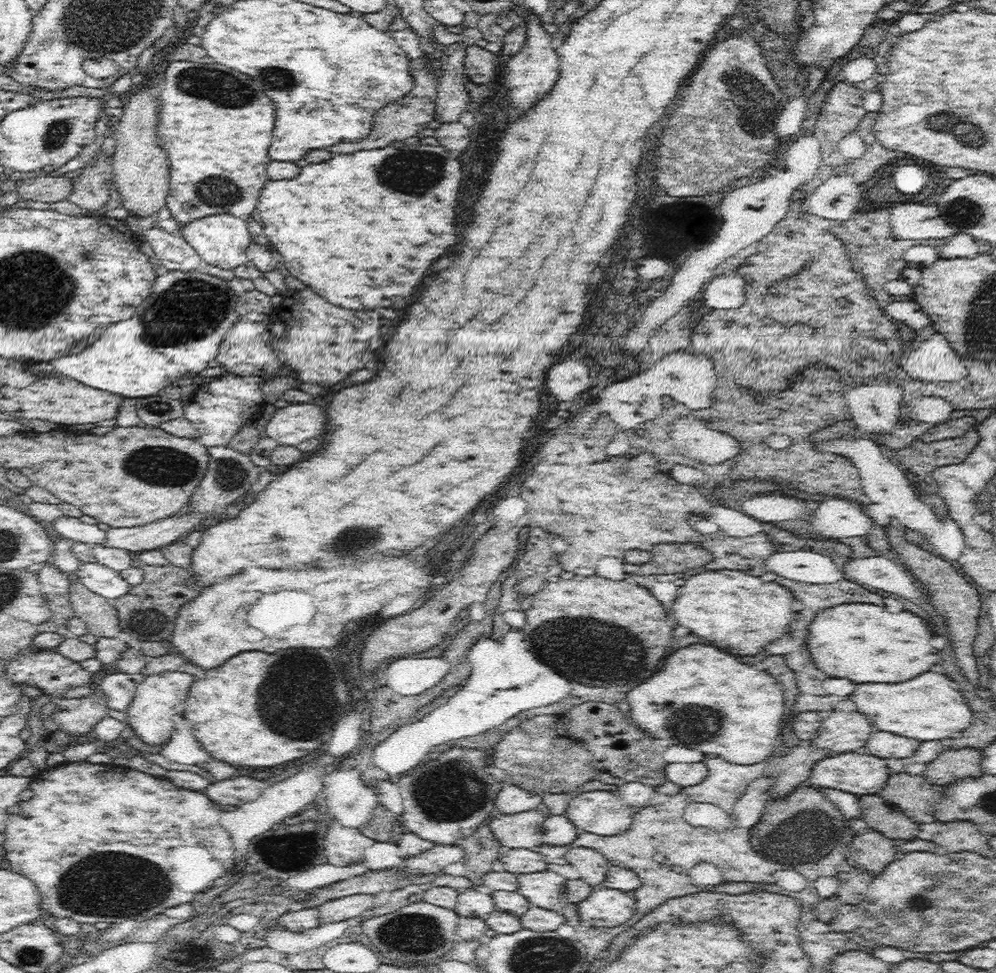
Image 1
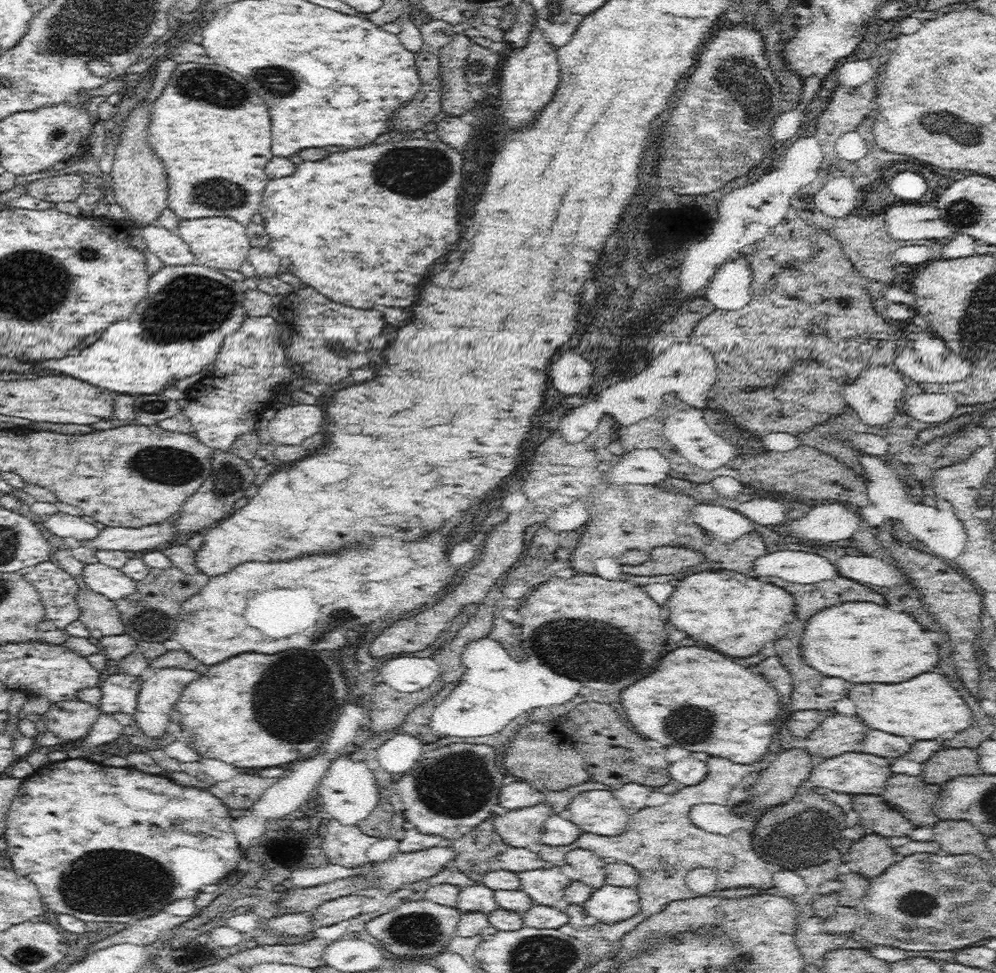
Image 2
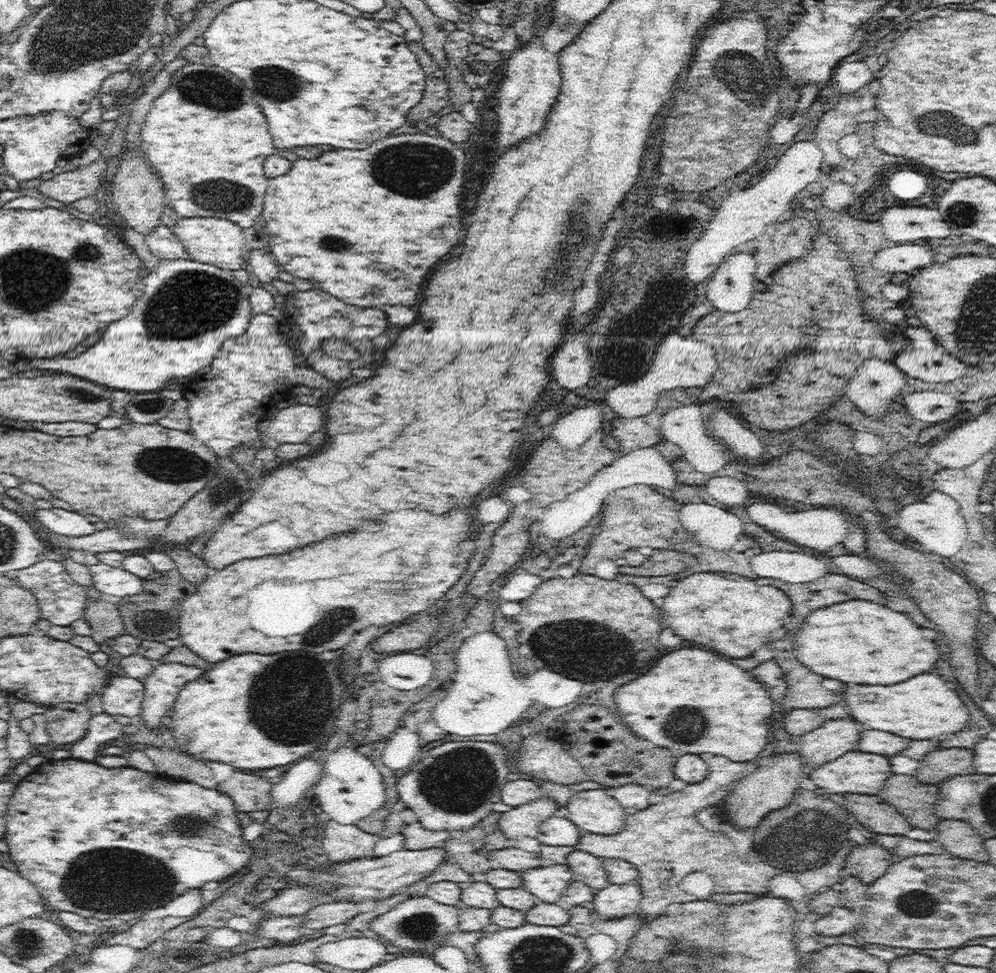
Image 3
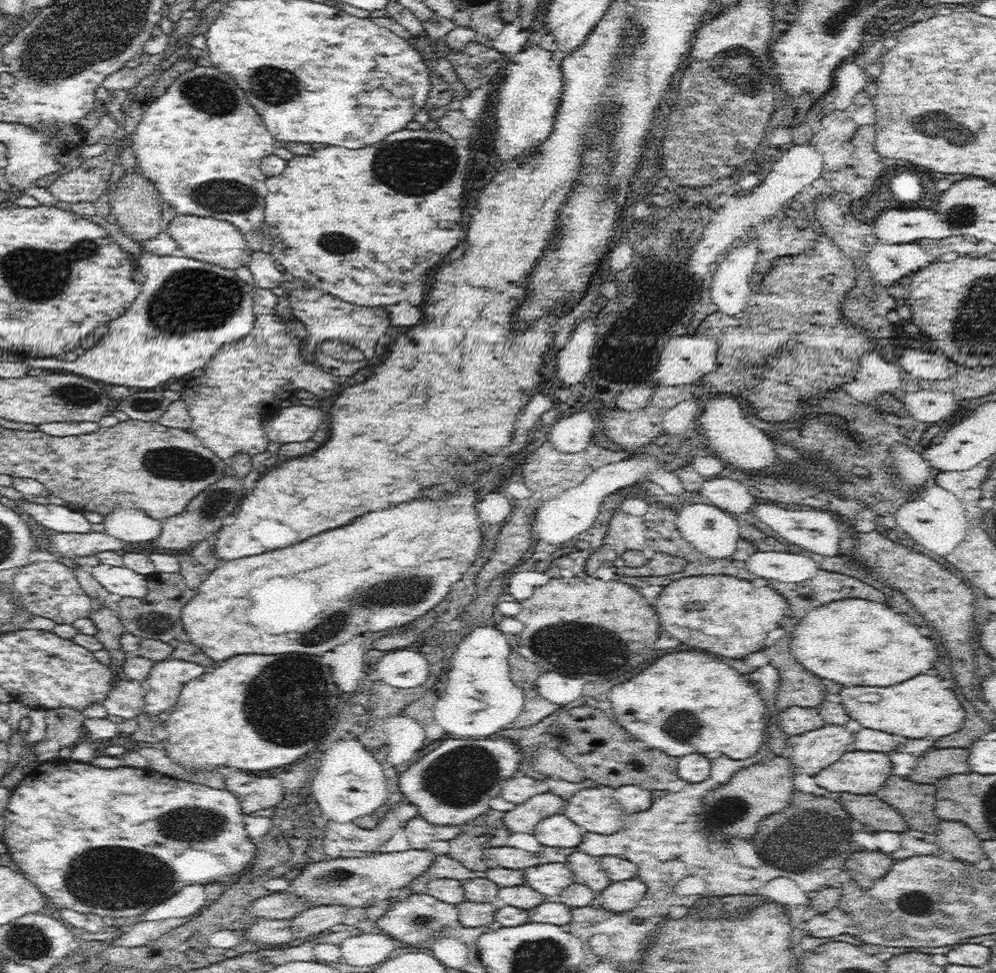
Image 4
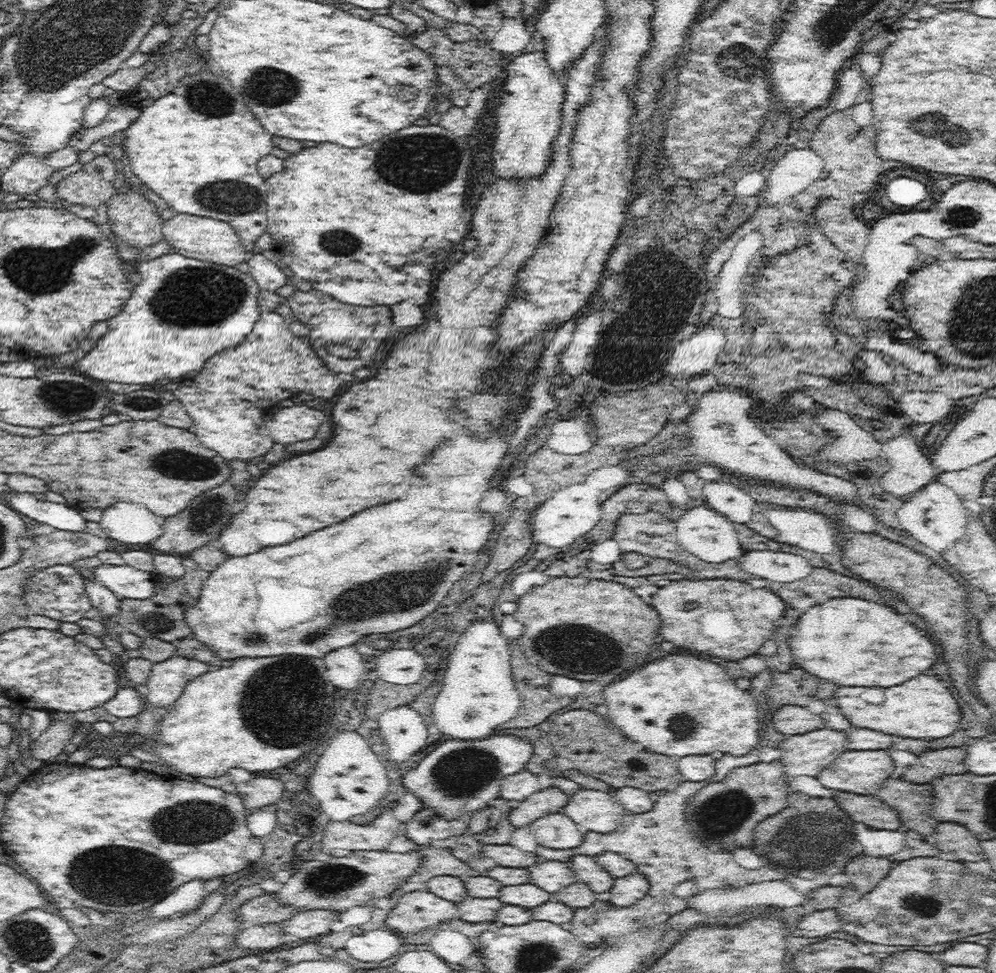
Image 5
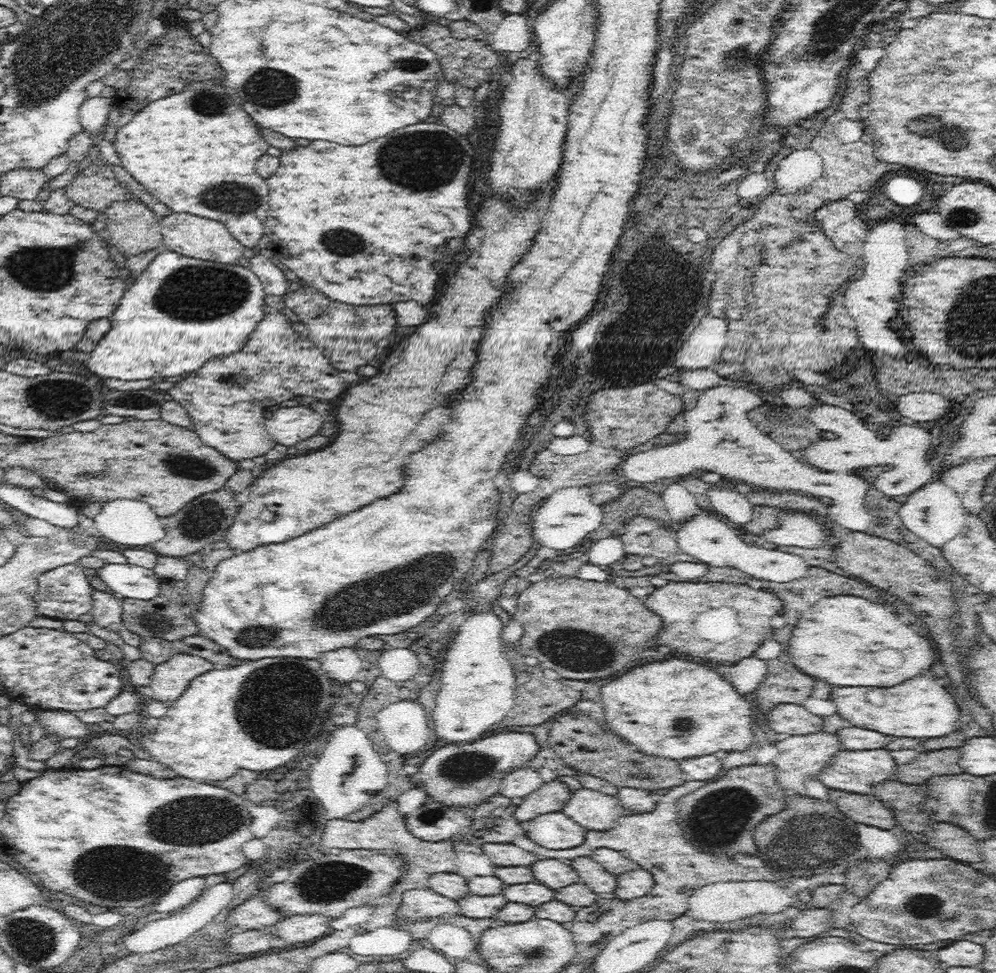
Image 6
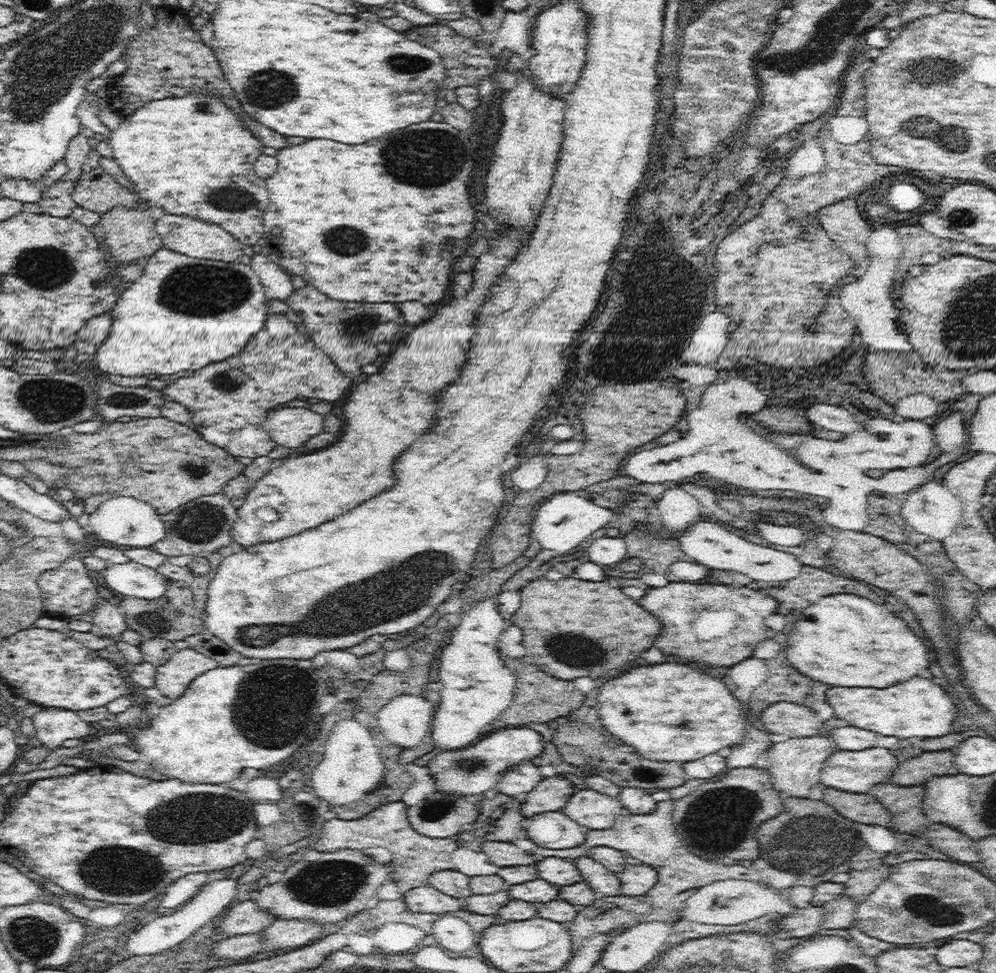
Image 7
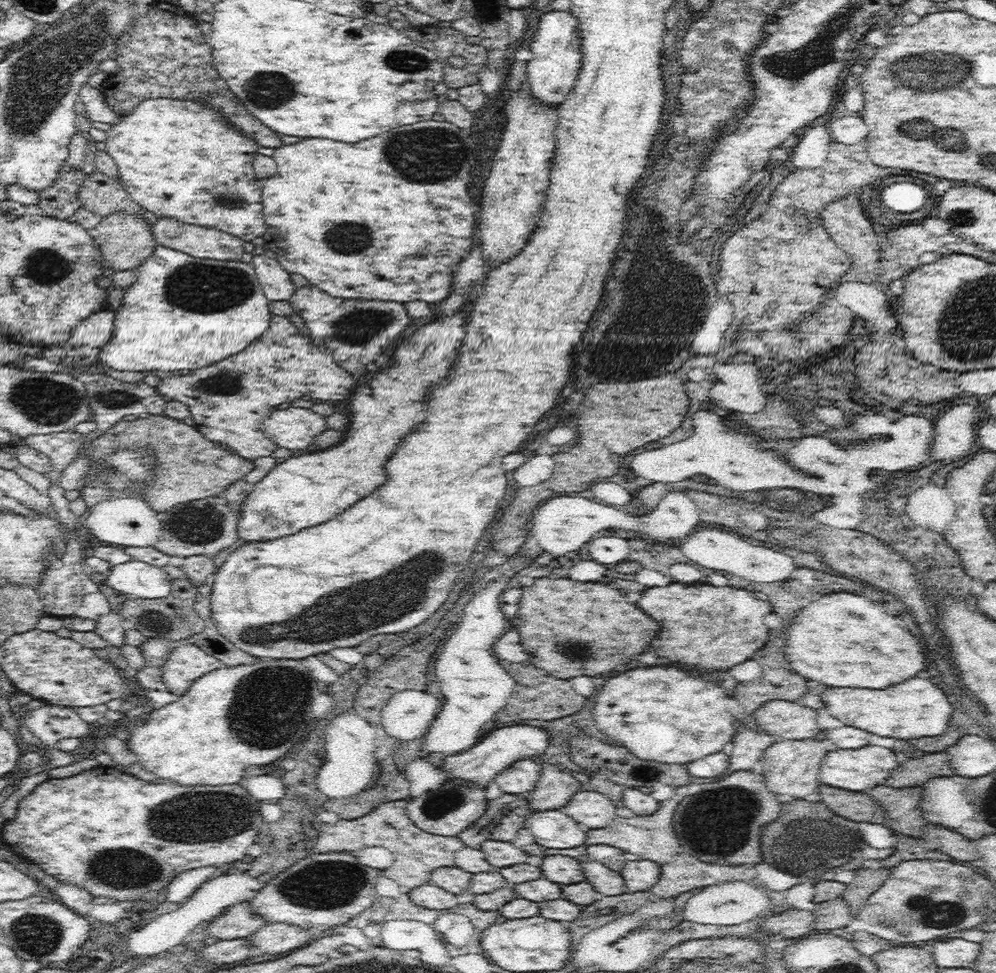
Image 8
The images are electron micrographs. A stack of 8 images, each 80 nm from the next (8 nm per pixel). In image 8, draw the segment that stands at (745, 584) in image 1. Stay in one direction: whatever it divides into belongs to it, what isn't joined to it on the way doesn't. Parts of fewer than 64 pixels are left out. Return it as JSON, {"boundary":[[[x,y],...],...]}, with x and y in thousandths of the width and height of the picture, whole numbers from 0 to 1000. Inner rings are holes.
{"boundary":[[[671,600],[651,604],[641,617],[641,623],[653,631],[663,643],[663,654],[655,658],[661,674],[681,682],[691,682],[695,689],[731,689],[748,678],[771,660],[767,633],[775,629],[773,619],[743,604],[721,604],[715,600]]]}

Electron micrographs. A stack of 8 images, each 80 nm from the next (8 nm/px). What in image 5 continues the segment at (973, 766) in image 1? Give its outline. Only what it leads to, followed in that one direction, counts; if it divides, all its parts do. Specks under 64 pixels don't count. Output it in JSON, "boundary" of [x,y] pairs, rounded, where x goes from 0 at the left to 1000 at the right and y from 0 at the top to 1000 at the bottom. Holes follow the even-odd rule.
{"boundary":[[[946,769],[946,771],[934,771],[920,779],[916,787],[908,791],[906,798],[916,798],[914,804],[934,804],[936,800],[942,800],[949,795],[968,795],[971,793],[969,779],[971,771],[968,769]]]}

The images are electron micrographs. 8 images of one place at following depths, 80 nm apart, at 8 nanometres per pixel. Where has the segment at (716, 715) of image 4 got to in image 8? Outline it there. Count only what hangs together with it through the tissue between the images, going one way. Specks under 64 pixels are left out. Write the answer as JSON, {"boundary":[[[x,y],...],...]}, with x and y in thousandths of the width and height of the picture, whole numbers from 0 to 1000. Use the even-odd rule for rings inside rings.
{"boundary":[[[657,684],[657,687],[637,687],[637,689],[631,689],[622,695],[616,695],[616,697],[606,697],[601,700],[602,709],[599,713],[596,728],[594,729],[594,736],[596,744],[600,750],[603,750],[607,755],[608,760],[619,766],[627,767],[631,769],[635,775],[638,775],[641,779],[645,781],[656,781],[659,783],[666,783],[669,785],[690,785],[693,782],[705,779],[707,776],[717,775],[723,773],[728,765],[735,764],[736,756],[738,755],[738,750],[743,742],[738,738],[738,735],[734,734],[729,727],[729,713],[723,705],[715,703],[715,701],[707,701],[703,697],[699,697],[697,693],[689,691],[689,689],[681,689],[677,684]]]}

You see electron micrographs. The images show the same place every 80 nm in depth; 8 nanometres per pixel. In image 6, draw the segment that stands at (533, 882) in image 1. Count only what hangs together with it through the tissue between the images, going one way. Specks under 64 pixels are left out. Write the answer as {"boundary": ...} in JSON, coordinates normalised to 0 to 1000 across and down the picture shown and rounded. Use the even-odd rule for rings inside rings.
{"boundary":[[[552,882],[537,885],[532,892],[538,906],[547,909],[554,916],[582,906],[580,896],[571,886]]]}

